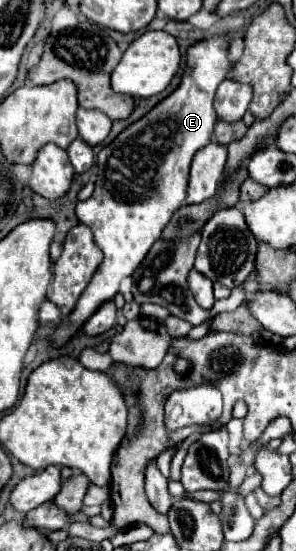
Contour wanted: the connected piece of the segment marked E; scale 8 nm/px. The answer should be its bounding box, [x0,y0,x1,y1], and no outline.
[53,36,231,346]

